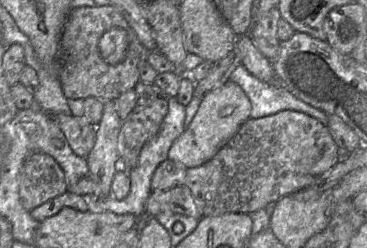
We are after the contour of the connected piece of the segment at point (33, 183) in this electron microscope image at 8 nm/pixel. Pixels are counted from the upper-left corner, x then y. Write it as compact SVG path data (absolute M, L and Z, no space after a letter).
M45 153L33 154L23 162L18 183L20 202L27 211L67 191L62 168Z

